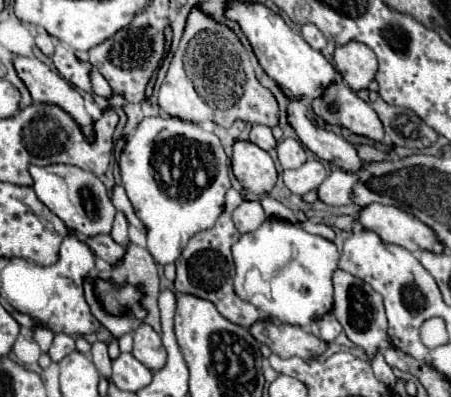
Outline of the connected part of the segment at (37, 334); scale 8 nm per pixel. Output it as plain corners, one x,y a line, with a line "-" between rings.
35,328
33,330
33,340
39,344
39,348
41,348
41,352
47,352
49,350
49,346
51,346
51,342
53,342
53,332
49,330
49,328

